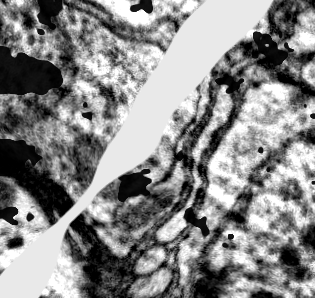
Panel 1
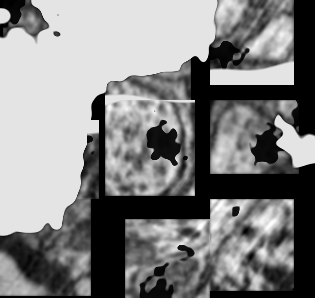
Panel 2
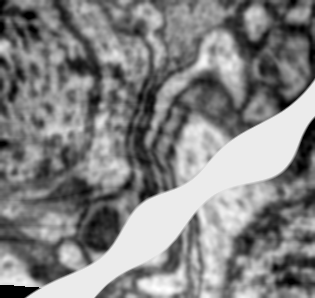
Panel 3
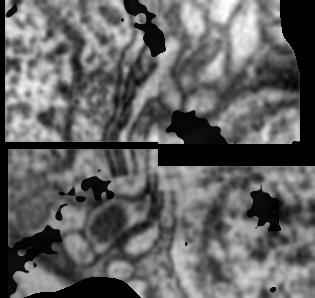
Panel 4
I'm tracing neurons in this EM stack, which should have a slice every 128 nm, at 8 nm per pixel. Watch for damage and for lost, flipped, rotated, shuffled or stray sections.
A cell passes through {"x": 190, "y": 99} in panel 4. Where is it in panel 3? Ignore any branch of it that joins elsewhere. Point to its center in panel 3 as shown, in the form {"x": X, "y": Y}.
{"x": 264, "y": 109}

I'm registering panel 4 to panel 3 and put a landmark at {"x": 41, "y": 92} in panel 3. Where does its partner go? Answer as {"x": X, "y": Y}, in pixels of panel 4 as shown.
{"x": 13, "y": 81}

